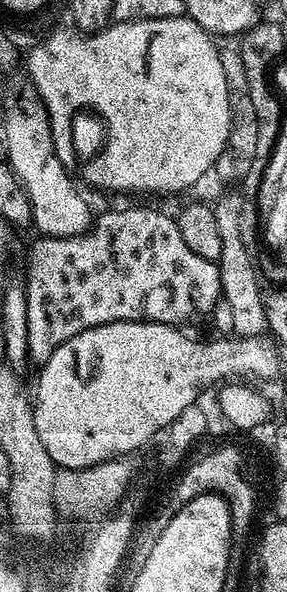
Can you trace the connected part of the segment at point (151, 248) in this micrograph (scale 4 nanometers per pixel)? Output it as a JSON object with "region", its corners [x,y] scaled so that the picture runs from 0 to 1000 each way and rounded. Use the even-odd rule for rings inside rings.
{"region":[[[425,350],[415,356],[369,356],[355,365],[324,372],[314,389],[289,397],[258,397],[244,404],[178,404],[171,400],[122,402],[122,410],[105,417],[105,446],[91,451],[91,507],[98,508],[98,590],[105,591],[105,613],[143,617],[171,613],[181,596],[223,576],[261,573],[286,559],[310,552],[341,554],[348,549],[415,546],[418,542],[474,542],[502,539],[516,546],[589,546],[596,549],[648,549],[686,525],[742,527],[767,508],[774,495],[774,468],[760,459],[756,444],[725,441],[711,434],[683,434],[655,414],[641,414],[641,400],[627,400],[617,368],[575,363],[564,356],[533,356],[523,350]]]}

